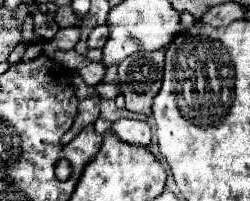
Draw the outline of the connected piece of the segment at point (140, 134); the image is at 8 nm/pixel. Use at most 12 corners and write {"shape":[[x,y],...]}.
{"shape":[[120,118],[112,132],[128,144],[150,144],[144,120]]}

